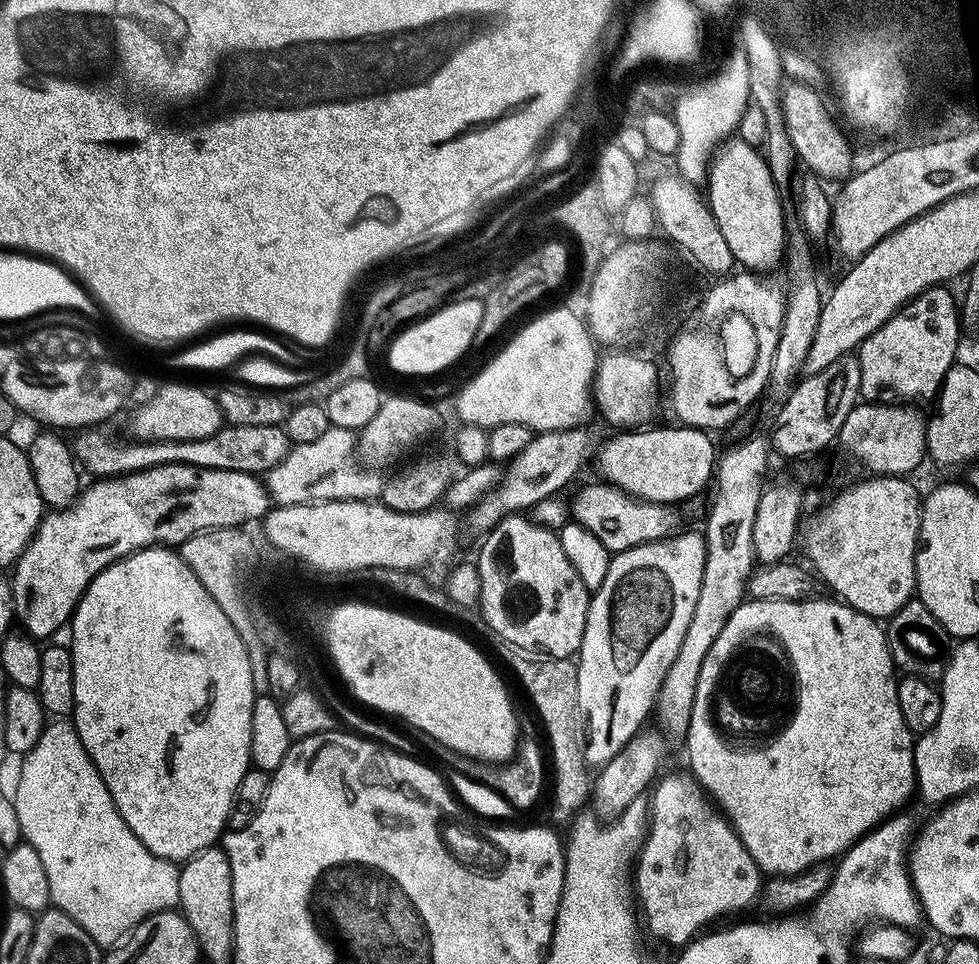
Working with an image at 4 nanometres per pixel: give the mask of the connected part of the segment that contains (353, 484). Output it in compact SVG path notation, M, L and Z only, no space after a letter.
M329 427L322 438L312 443L293 445L286 457L265 475L265 487L273 503L302 505L334 500L377 501L382 494L384 478L373 469L360 470L357 435L344 427Z

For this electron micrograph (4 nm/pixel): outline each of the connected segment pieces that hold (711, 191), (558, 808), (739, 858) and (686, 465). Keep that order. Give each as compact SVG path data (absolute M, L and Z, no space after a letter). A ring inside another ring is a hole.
M739 138L729 139L716 149L709 165L706 181L706 201L711 208L718 229L726 238L726 243L733 252L737 265L757 274L768 274L771 268L778 269L785 259L786 243L784 244L784 208L780 205L781 189L776 187L774 178L768 169L768 163L759 147L746 143Z
M520 658L512 664L516 676L520 679L522 687L528 691L540 720L544 723L544 732L548 735L548 744L552 747L550 752L550 772L556 775L556 785L552 788L552 816L557 820L557 825L567 825L572 817L585 807L587 800L590 800L590 766L584 761L584 747L586 745L586 724L582 719L582 705L578 698L578 674L576 664L571 659L553 660L551 658Z
M684 772L661 775L655 781L650 792L650 819L646 835L634 860L634 896L643 927L647 935L649 932L654 939L675 946L689 943L697 934L715 925L712 923L719 917L731 917L733 914L728 908L736 914L736 904L744 905L744 900L753 896L752 892L759 897L762 887L761 870L758 865L752 868L755 862L754 858L748 860L750 854L744 856L746 846L733 830L728 817L713 803L696 777Z
M671 427L622 430L618 436L609 440L607 437L594 456L594 464L604 475L601 477L637 500L648 500L651 504L673 506L679 500L680 504L697 497L713 479L718 449L703 428Z

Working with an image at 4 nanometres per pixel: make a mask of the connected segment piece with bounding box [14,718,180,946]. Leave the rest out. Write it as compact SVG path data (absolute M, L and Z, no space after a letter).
M56 718L45 723L42 738L38 738L34 750L25 752L23 757L22 778L19 779L18 792L14 801L14 821L16 820L17 824L15 824L15 827L18 832L18 827L20 827L20 832L24 835L21 837L42 858L43 869L46 870L47 881L50 886L51 903L55 907L63 910L74 922L78 922L78 926L82 926L82 930L86 930L86 934L90 934L90 938L95 940L97 944L112 946L123 941L128 933L148 916L153 916L155 912L166 912L175 909L179 905L178 878L180 877L180 868L171 860L158 858L158 854L150 854L150 850L146 850L146 846L142 846L142 842L138 842L138 834L134 834L134 830L130 830L130 826L126 826L114 798L110 798L110 790L106 790L106 782L102 782L102 774L98 774L90 754L86 754L86 746L82 746L82 738L78 738L78 730L71 719Z

